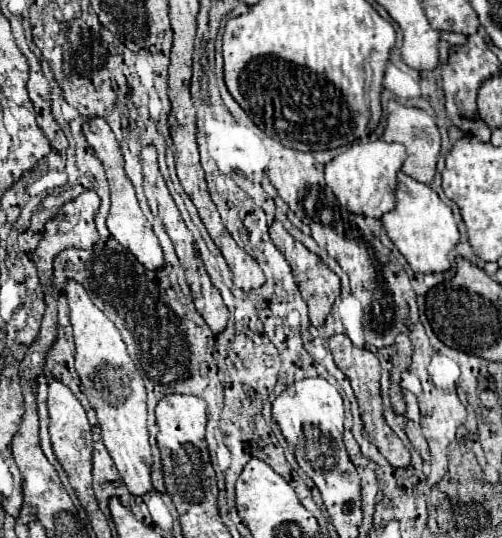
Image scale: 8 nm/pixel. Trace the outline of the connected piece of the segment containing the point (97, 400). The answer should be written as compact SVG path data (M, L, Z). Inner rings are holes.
M67 280L65 296L69 302L75 336L75 370L85 386L91 408L97 412L103 444L109 450L127 490L135 496L143 496L151 490L153 464L147 436L147 392L143 378L129 358L115 324L93 304L85 288L75 280Z

